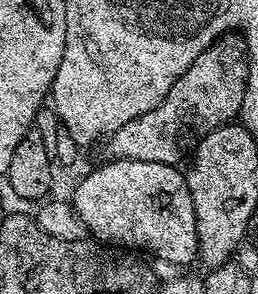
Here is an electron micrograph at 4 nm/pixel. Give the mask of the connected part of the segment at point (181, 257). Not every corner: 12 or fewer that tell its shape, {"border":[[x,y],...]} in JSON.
{"border":[[129,159],[70,196],[89,236],[179,265],[199,237],[185,172]]}

